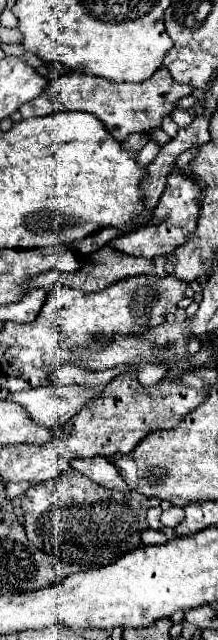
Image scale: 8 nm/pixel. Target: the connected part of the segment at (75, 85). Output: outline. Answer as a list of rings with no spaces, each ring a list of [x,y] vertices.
[[[160,67],[152,79],[146,79],[144,83],[126,83],[126,85],[114,85],[102,77],[92,77],[78,71],[66,71],[64,75],[52,79],[42,95],[32,99],[30,103],[24,103],[20,107],[20,113],[24,119],[30,117],[44,117],[56,111],[86,111],[92,113],[102,121],[106,131],[116,139],[124,141],[132,133],[150,133],[150,129],[156,129],[162,125],[162,119],[170,115],[176,109],[178,99],[182,99],[186,93],[192,93],[192,85],[176,83],[166,67]]]

